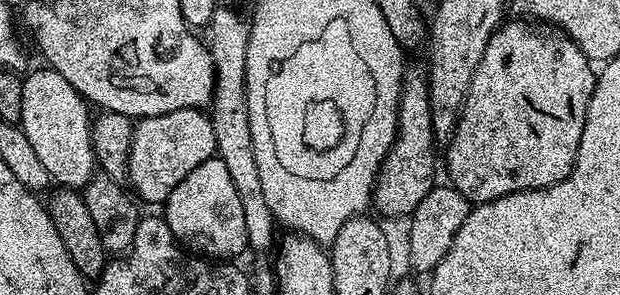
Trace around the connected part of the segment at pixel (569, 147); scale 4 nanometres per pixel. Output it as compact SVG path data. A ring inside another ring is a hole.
M530 21L522 22L526 23L503 22L498 30L495 31L494 36L488 41L488 45L484 49L484 57L480 57L480 65L476 65L476 73L472 73L472 85L468 85L468 93L458 118L456 133L452 137L452 141L445 148L446 171L450 174L450 179L448 179L449 186L457 189L472 205L496 201L508 193L534 191L538 187L556 185L569 177L574 168L575 161L578 160L578 146L580 145L580 137L584 133L584 125L586 124L586 106L594 92L595 68L584 52L567 35L563 35L561 31L551 29L546 25L535 25Z

